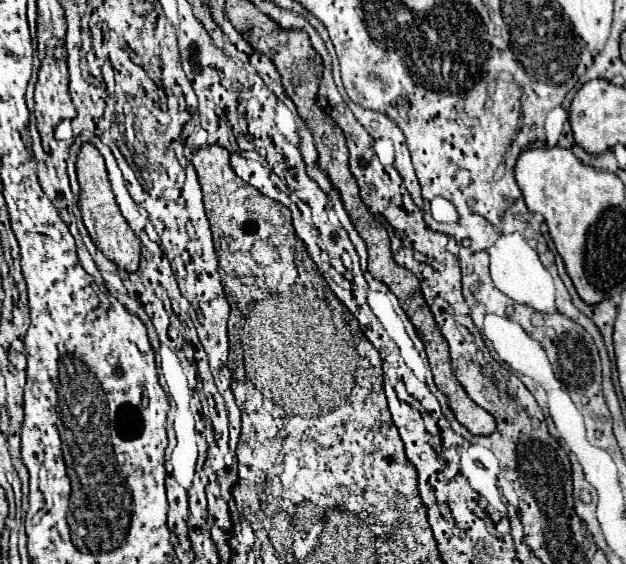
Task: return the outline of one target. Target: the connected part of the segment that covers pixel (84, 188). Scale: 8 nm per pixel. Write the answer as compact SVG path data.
M90 143L82 145L82 149L78 153L78 161L76 161L76 171L78 171L78 181L80 181L80 211L82 211L82 219L84 219L88 233L92 235L96 247L108 259L112 259L120 269L134 273L140 263L140 239L128 227L126 219L122 217L122 213L114 201L104 157L100 155L100 151L94 145L90 145Z

